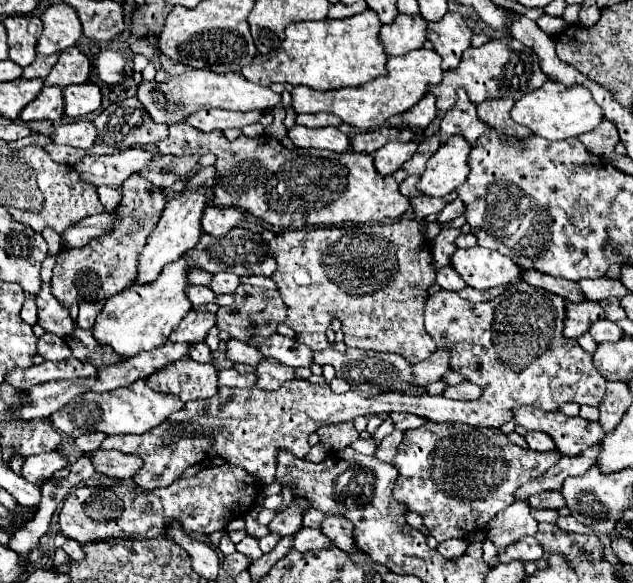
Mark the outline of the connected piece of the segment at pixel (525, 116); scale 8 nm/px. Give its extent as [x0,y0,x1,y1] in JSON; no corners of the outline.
[510,81,604,141]

